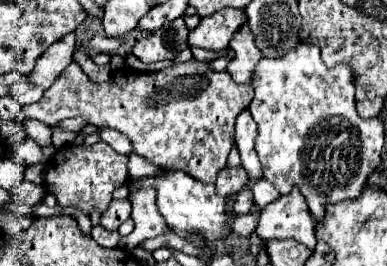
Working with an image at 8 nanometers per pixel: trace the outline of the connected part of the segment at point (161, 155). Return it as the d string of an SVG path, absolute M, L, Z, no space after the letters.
M190 59L190 61L186 61L186 63L170 65L170 67L166 67L166 69L160 69L160 71L156 71L156 73L152 73L152 75L136 73L136 71L116 71L116 73L112 73L112 77L110 77L108 83L92 83L92 81L84 75L84 71L82 71L82 67L80 67L78 63L70 63L70 65L60 73L60 77L54 81L54 85L52 85L48 91L44 91L42 99L36 101L36 103L32 103L32 105L20 105L20 113L22 113L24 117L28 117L28 119L38 119L38 121L46 123L48 127L56 127L56 125L58 125L62 119L66 119L66 117L82 115L82 117L86 117L86 119L88 119L92 125L96 125L96 127L110 127L110 129L116 129L116 131L124 133L124 135L132 141L134 151L136 151L138 155L146 157L150 163L154 163L154 165L158 165L158 167L162 167L162 169L166 169L166 171L170 171L170 169L174 169L174 171L184 171L184 173L188 173L190 177L194 177L194 179L198 179L198 181L202 181L202 183L216 183L216 175L218 175L218 171L226 165L228 153L230 153L230 149L234 147L234 123L236 123L236 117L238 117L244 109L248 109L250 101L252 101L252 87L250 87L250 85L234 83L228 73L218 73L218 71L214 71L208 61Z

